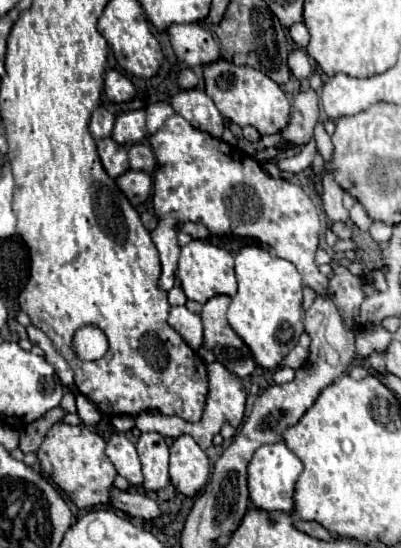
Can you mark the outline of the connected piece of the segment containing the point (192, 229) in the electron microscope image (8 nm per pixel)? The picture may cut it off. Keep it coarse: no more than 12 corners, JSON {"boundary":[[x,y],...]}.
{"boundary":[[186,223],[186,231],[192,239],[208,239],[210,231],[200,223]]}

